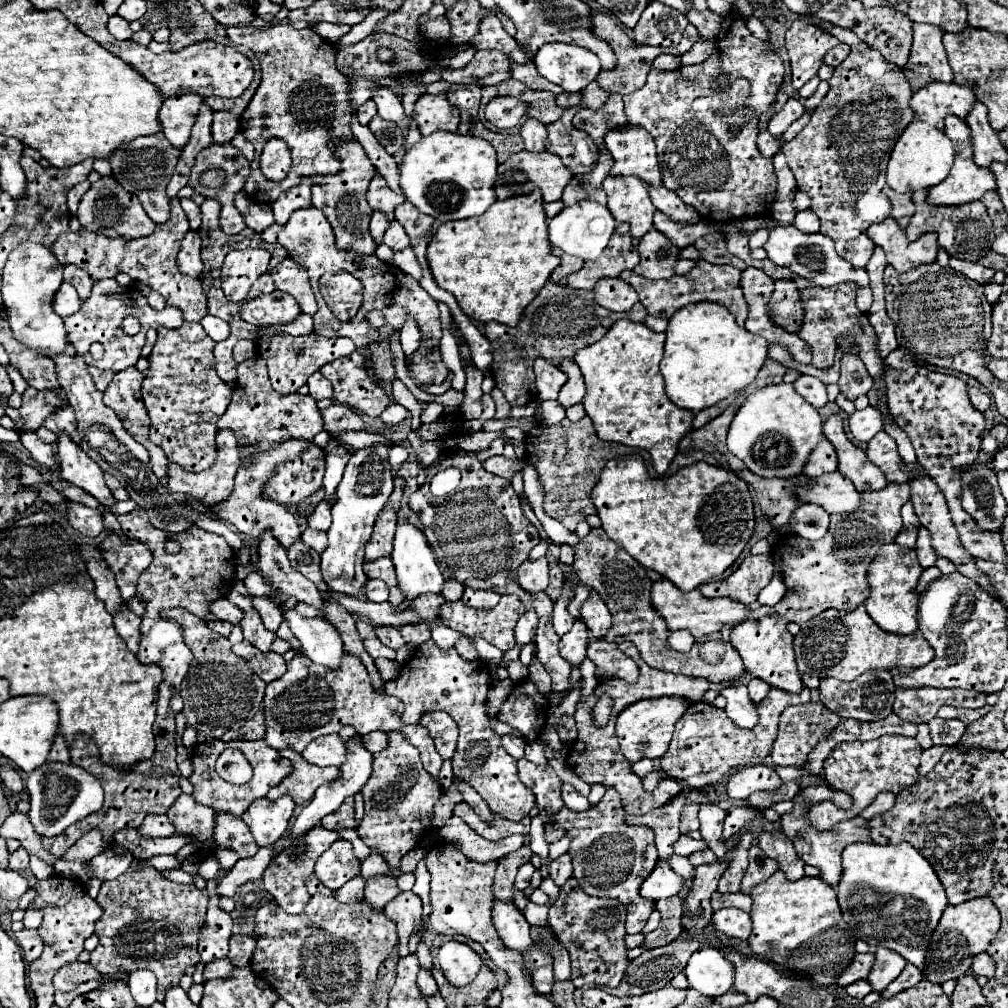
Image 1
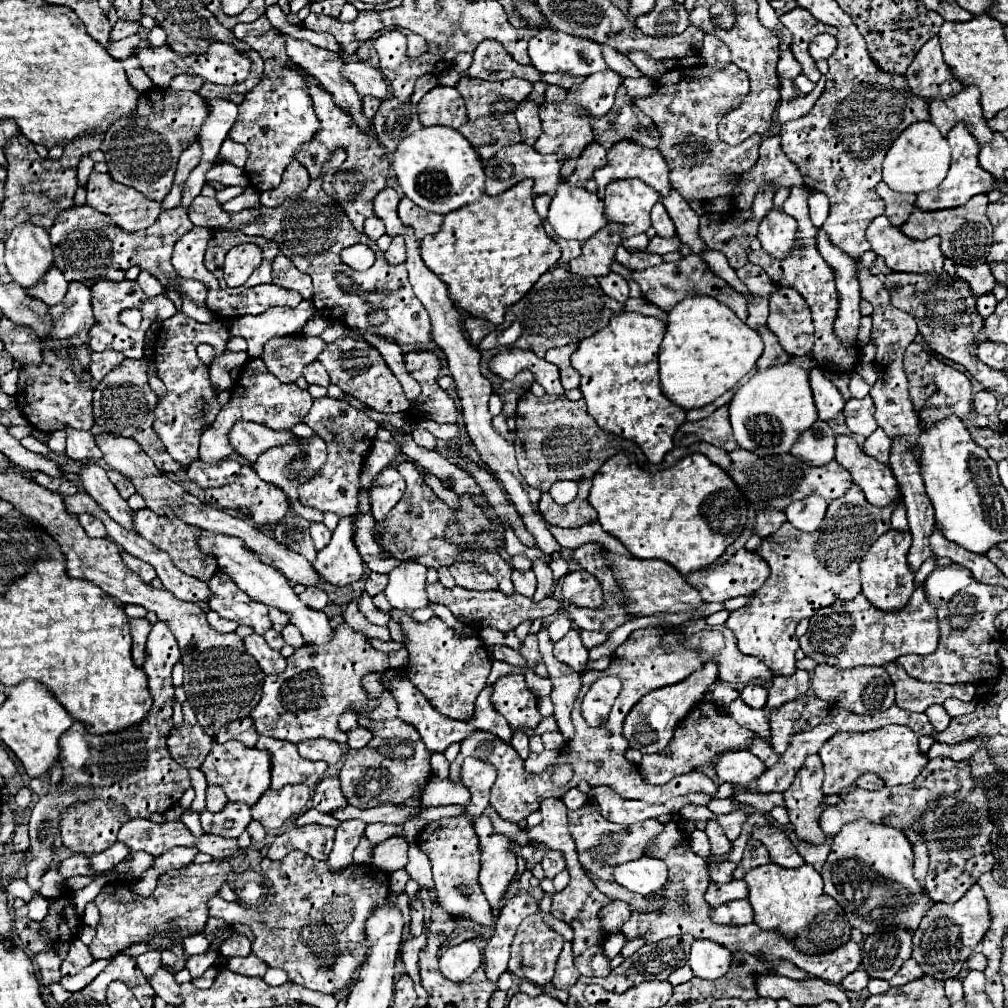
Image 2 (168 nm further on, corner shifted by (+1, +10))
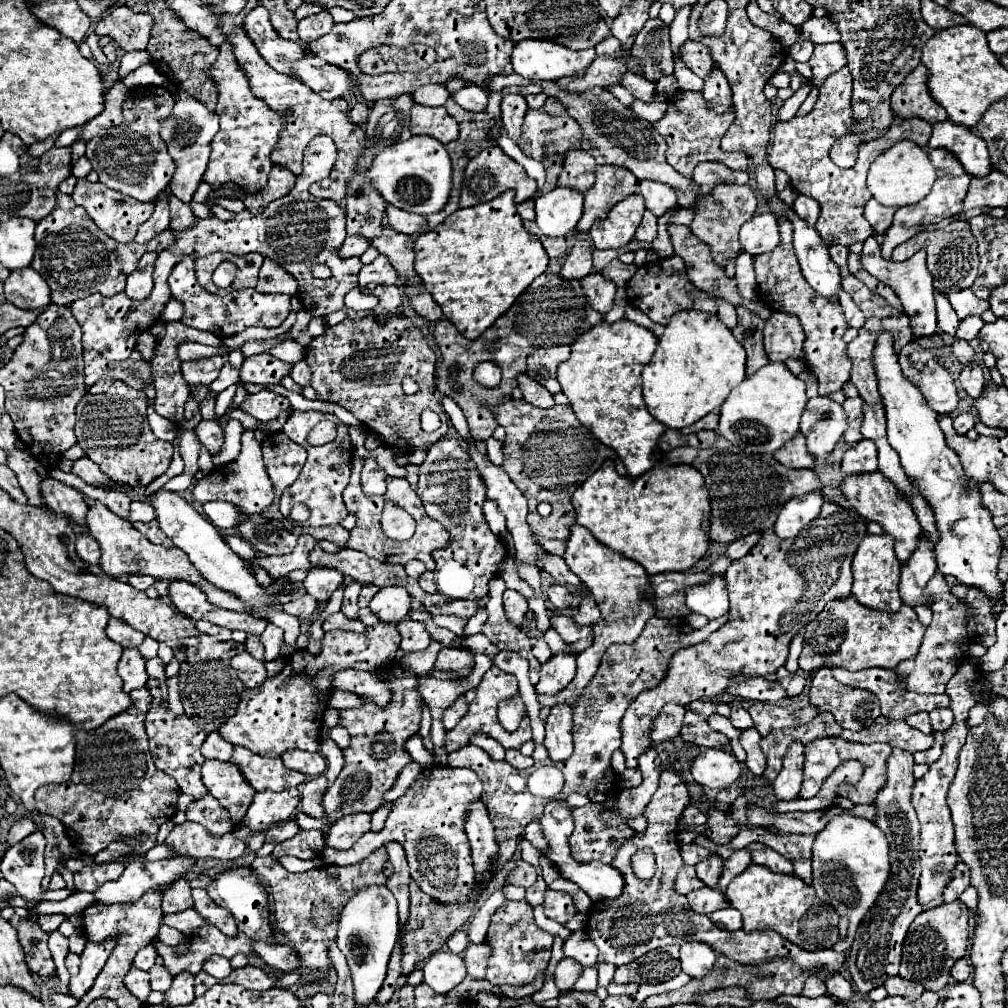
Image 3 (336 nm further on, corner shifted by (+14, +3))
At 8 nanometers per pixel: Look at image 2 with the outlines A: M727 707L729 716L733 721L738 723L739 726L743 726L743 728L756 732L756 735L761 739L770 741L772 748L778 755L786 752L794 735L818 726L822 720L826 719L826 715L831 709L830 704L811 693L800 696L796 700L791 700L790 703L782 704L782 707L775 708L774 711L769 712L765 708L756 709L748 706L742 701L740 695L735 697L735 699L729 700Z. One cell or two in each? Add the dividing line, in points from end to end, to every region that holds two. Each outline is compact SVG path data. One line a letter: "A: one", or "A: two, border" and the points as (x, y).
A: two, border (768, 712), (768, 726), (769, 740)

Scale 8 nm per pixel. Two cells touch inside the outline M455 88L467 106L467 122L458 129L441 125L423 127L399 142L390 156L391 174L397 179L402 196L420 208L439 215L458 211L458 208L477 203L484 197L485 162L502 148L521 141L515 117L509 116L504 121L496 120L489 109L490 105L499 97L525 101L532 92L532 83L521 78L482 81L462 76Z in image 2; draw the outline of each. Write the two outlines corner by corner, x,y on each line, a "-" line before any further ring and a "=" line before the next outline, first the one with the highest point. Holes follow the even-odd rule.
469,76
460,77
456,83
456,90
464,98
467,106
467,122
458,128
458,132
472,143
477,149
482,161
486,162
502,148
517,144
521,141
521,132
518,121
514,116
509,116
504,121
493,118
490,105
497,101
497,98
512,99
512,101
525,101
528,94
532,92
532,83
521,78
510,78
503,81
482,81
=
441,125
423,127
399,142
390,159
391,174
397,179
402,196
428,212
449,214
477,203
485,195
485,162
458,129

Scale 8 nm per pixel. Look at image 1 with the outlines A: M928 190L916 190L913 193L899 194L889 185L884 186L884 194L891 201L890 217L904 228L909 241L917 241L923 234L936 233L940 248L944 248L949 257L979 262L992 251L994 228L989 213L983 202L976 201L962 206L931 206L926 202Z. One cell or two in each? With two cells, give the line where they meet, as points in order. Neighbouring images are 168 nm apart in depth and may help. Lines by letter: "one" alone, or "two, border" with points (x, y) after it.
A: two, border (912, 193), (911, 201), (914, 205), (914, 210), (904, 228)

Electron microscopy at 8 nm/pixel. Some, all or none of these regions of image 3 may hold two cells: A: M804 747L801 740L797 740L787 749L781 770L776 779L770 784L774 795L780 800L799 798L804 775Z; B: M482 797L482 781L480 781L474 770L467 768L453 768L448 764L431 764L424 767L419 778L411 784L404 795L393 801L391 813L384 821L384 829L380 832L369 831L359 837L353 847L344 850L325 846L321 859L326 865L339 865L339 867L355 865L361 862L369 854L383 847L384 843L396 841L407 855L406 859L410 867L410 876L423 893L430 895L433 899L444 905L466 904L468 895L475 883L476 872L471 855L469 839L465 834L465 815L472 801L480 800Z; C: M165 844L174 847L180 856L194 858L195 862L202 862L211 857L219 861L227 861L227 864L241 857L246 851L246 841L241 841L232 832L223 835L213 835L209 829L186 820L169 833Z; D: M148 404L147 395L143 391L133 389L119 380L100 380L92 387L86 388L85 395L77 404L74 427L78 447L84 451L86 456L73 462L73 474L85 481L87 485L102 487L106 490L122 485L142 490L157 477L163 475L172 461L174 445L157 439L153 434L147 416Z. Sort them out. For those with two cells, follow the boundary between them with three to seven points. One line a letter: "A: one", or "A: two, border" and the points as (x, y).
A: one
B: one
C: one
D: two, border (85, 456), (90, 458), (110, 478), (115, 486)

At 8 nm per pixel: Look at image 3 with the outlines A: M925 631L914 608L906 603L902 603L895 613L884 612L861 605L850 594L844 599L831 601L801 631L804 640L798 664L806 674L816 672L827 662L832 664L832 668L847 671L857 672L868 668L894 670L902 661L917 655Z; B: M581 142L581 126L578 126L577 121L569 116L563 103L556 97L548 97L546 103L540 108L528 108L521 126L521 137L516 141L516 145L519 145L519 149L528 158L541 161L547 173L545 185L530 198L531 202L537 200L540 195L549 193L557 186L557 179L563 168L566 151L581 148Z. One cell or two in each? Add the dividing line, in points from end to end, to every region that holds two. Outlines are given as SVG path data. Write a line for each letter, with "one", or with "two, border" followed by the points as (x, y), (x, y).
A: one
B: one

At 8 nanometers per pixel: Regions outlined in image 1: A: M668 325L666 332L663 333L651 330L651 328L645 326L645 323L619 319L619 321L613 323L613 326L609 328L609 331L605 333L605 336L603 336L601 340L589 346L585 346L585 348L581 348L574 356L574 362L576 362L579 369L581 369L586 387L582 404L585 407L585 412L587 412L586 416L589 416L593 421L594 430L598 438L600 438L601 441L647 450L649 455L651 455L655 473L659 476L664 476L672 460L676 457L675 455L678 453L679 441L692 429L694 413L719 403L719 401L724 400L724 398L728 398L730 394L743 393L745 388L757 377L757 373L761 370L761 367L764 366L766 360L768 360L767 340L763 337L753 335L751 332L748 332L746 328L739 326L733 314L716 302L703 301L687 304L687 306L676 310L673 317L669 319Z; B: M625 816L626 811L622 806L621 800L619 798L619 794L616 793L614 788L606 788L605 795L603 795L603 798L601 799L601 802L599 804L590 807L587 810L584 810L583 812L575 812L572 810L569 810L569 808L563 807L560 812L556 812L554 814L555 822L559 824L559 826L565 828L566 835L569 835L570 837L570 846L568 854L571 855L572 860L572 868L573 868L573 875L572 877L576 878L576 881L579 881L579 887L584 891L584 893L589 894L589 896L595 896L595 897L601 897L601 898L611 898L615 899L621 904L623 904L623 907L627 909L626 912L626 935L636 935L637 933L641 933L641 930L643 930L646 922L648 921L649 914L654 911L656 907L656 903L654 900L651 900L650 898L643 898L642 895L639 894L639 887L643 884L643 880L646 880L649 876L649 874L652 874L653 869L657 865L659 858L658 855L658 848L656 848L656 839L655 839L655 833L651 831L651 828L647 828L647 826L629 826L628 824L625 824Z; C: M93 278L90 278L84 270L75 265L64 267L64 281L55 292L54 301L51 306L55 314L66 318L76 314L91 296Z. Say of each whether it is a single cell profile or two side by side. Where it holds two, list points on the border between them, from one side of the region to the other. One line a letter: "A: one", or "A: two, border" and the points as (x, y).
A: two, border (664, 333), (663, 354), (659, 362), (664, 392), (677, 406), (688, 409), (693, 413)
B: one
C: two, border (64, 281), (66, 280), (76, 289), (81, 303)

